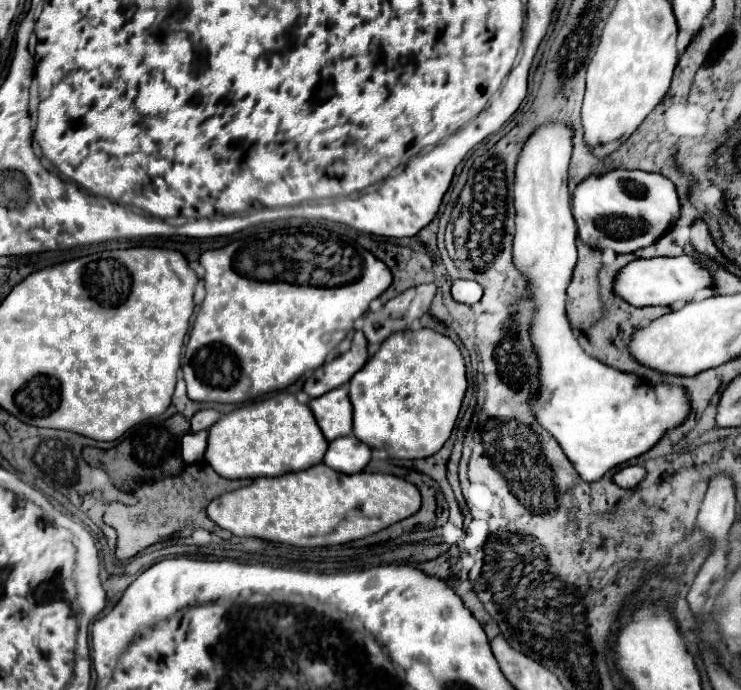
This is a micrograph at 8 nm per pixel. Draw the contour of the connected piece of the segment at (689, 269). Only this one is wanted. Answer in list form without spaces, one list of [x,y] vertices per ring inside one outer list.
[[[692,256],[650,258],[626,264],[614,278],[614,294],[632,306],[668,306],[676,300],[690,300],[698,290],[710,288],[712,276]]]

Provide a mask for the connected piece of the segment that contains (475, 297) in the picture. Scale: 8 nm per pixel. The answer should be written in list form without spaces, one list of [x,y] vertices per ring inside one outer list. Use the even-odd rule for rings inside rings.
[[[456,280],[452,284],[452,298],[460,304],[476,304],[482,298],[482,288],[478,282],[472,280]]]

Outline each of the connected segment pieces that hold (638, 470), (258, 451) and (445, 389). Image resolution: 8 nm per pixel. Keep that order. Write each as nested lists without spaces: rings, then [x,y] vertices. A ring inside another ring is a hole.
[[[626,466],[622,468],[620,472],[614,474],[614,482],[620,486],[620,488],[634,488],[642,478],[646,476],[646,468],[644,466]]]
[[[280,392],[274,398],[252,402],[224,414],[216,426],[208,430],[204,458],[222,478],[238,480],[306,470],[322,462],[326,448],[328,442],[320,434],[308,406],[300,404],[292,394]]]
[[[430,328],[396,332],[384,340],[380,350],[350,380],[350,402],[354,408],[354,436],[370,448],[384,448],[390,458],[416,460],[436,454],[448,440],[466,392],[466,368],[458,346]]]

